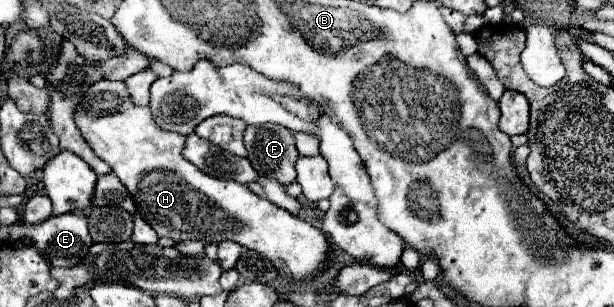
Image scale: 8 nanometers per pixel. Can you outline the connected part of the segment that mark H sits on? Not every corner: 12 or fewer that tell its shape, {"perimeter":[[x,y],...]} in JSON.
{"perimeter":[[125,82],[75,112],[159,238],[233,240],[313,278],[327,238],[183,158]]}

